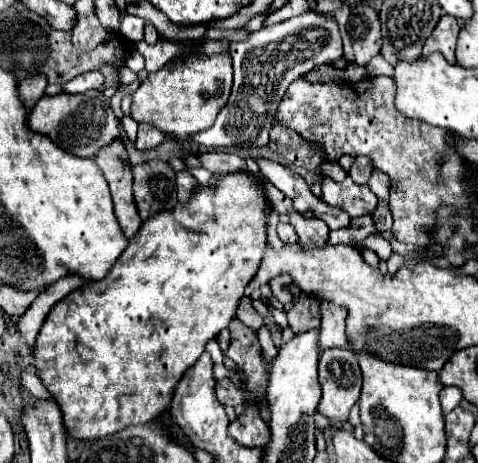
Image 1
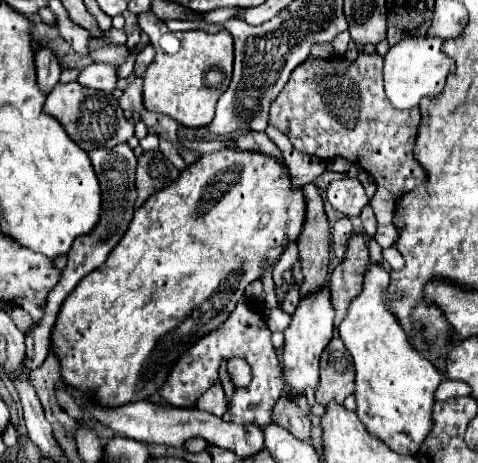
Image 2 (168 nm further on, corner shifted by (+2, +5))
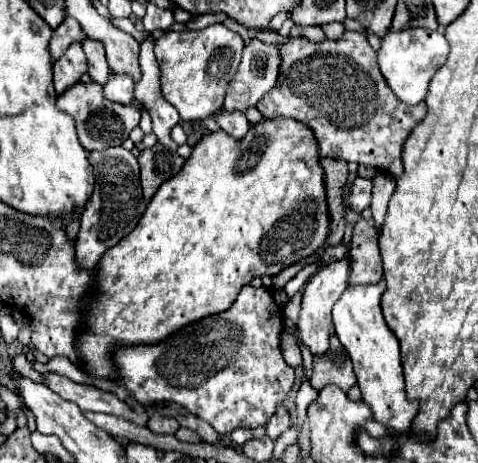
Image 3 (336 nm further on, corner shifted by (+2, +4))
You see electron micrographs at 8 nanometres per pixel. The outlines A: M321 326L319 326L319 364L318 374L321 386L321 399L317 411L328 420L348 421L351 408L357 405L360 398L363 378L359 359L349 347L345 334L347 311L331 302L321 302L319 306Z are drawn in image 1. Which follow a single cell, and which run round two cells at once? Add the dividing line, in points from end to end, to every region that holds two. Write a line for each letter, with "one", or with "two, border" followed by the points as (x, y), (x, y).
A: two, border (348, 347), (329, 347), (320, 350)

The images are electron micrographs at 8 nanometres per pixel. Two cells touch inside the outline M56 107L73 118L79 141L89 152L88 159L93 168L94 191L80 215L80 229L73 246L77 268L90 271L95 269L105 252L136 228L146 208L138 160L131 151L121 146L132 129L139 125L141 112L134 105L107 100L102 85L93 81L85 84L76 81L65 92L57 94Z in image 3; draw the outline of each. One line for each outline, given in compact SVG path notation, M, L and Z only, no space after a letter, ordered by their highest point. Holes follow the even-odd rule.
M76 81L76 84L69 86L65 92L57 94L56 107L57 110L69 114L73 118L79 141L87 152L121 146L122 142L130 136L132 129L139 125L138 122L141 119L139 108L107 100L104 98L102 85L93 81L85 84Z
M122 146L89 152L93 168L94 191L80 215L80 229L74 239L75 262L79 270L94 270L100 258L123 240L136 225L145 211L146 203L140 183L138 160Z

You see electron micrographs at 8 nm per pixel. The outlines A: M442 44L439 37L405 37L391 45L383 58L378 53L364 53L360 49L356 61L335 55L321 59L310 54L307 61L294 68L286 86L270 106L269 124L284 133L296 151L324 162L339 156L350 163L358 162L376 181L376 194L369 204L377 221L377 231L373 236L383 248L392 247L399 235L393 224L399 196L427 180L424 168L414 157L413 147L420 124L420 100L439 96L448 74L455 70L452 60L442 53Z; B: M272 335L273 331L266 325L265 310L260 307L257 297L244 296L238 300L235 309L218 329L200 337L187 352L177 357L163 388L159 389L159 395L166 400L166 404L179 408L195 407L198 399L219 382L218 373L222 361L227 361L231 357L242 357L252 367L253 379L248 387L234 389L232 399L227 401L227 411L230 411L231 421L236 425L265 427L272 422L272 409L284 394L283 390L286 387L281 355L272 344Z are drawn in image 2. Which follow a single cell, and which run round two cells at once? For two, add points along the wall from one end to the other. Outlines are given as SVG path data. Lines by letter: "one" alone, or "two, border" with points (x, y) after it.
A: two, border (383, 58), (382, 83), (387, 98), (397, 108), (411, 109), (417, 107)
B: one

